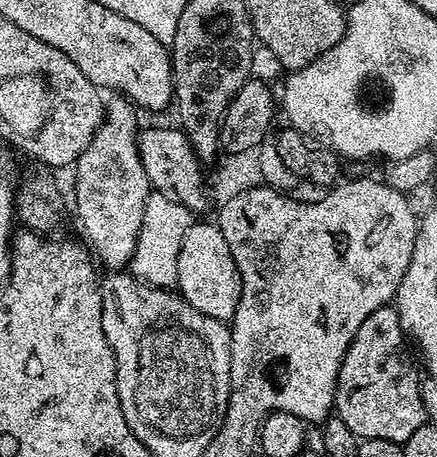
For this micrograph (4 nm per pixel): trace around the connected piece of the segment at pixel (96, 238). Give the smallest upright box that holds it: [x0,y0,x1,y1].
[74,96,150,271]

